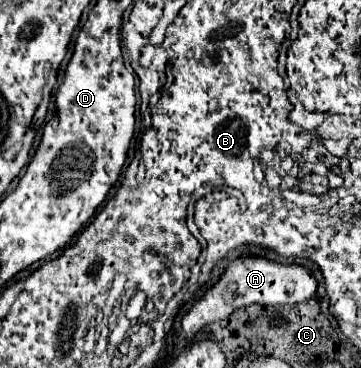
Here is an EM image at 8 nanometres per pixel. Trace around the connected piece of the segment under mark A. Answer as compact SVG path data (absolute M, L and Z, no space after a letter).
M243 255L239 259L229 261L227 269L219 277L219 281L207 289L199 301L193 303L193 307L183 315L183 329L189 339L193 339L197 333L205 329L207 323L213 323L217 319L229 317L233 311L247 307L251 303L261 305L293 305L303 303L305 299L311 299L317 291L317 281L311 275L311 269L299 263L279 263L267 257L259 255Z

